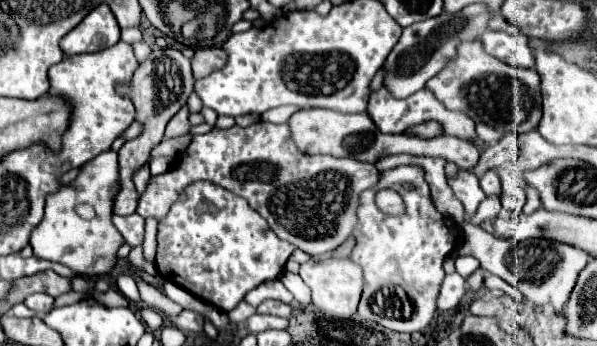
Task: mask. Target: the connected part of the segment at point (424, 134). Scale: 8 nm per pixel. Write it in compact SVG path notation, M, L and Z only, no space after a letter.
M424 122L424 124L418 124L418 126L412 126L406 134L412 134L412 136L418 136L418 138L436 138L436 136L442 136L444 134L444 126L440 122Z

